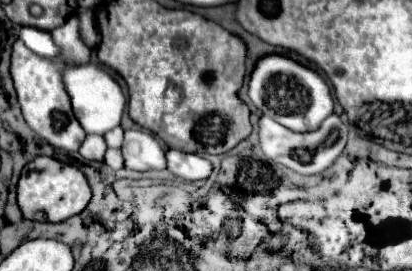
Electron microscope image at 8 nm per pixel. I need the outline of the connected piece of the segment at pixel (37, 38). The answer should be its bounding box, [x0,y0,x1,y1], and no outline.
[19,27,59,59]

